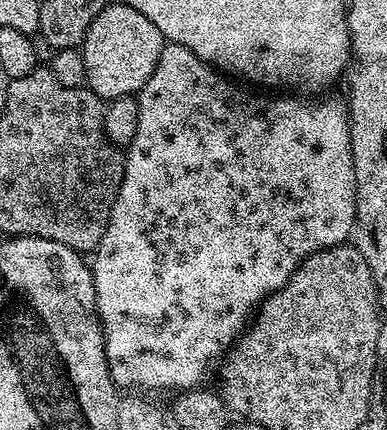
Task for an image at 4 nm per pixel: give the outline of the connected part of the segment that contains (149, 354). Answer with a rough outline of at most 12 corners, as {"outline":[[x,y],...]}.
{"outline":[[167,42],[93,253],[187,394],[355,231],[348,105]]}

